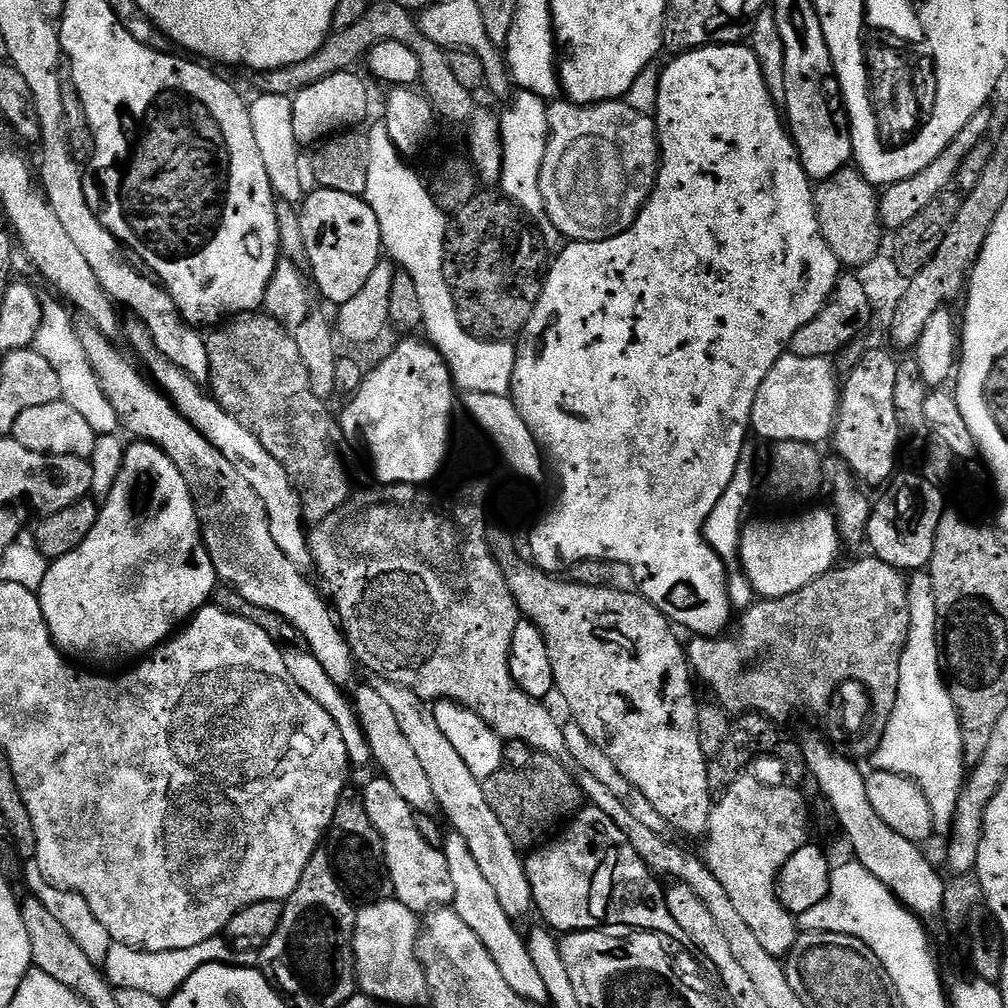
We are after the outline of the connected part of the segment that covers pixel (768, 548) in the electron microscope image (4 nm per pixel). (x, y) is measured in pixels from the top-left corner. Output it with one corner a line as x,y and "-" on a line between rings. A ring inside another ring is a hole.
831,511
808,512
793,520
764,520
761,524
751,524
740,534
738,564
744,567
744,576
752,583
757,597
773,600
794,594
837,567
842,541

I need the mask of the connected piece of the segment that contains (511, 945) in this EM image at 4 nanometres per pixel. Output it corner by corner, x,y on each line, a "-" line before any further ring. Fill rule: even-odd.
453,830
448,834
444,844
442,843
442,851
446,866
450,866
450,878
454,882
454,898
450,905
452,911
458,914
458,918
462,918
462,922
466,922
466,926
470,926
470,930
474,930
474,934
478,934
478,942
482,942
482,946
490,950
490,958
494,958
498,970
502,970
502,978
506,978
506,983
510,985
510,990
514,990
514,994
526,998
534,1006
547,1005
546,985
542,983
542,974
538,974
534,961
530,958
525,935
516,929
517,921
502,910
494,888
483,876
481,867
475,862
462,834

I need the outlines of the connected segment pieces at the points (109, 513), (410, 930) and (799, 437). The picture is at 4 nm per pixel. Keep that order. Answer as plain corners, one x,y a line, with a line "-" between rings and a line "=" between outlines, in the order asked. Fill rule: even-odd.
136,440
124,452
120,473
117,474
116,481
108,492
108,501
100,508
100,517
98,522
94,522
94,530
86,534
86,542
82,542
78,550
70,550
70,554
49,563
48,573
38,595
48,633
52,635
52,641
65,657
77,656
80,660
93,660
96,664
120,664
123,660
132,662
137,658
143,658
160,647
185,621
195,616
211,601
208,599
211,598
216,584
218,585
218,577
208,547
204,545
204,533
200,530
200,515
196,513
196,500
192,496
186,478
182,476
182,470
178,470
178,466
156,444
149,444
146,440
=
381,898
363,905
356,914
356,922
351,929
352,949
354,950
355,983
360,983
359,991
372,1000
388,1004
416,1004
429,995
424,968
416,959
416,937
418,935
418,916
411,912
402,901
395,898
=
791,354
780,357
771,368
754,398
750,428
764,440
793,440
817,446
833,435
836,414
840,411
841,385
836,384
833,361
828,358
798,358

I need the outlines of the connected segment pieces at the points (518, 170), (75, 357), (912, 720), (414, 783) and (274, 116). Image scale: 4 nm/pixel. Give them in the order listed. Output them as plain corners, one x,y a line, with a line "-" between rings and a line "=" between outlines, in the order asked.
522,90
515,91
511,100
508,108
499,115
502,162
498,184
501,193
517,207
523,209
525,215
532,220
543,243
546,246
548,244
557,247
561,243
562,237
550,222
541,190
541,166
542,160
545,158
550,132
548,104
540,96
=
46,296
41,299
42,324
38,328
38,334
35,335
32,348
47,359
55,369
62,387
62,399
78,411
82,418
85,418
90,428
98,436
117,431
119,429
117,414
110,405
109,399
105,397
101,383
98,382
97,375
94,374
93,367
90,366
90,360
86,356
86,350
82,347
76,324
72,322
72,318
66,310
68,308
57,297
54,298
=
926,574
911,577
908,586
910,602
910,634
902,654
902,670
898,682
898,702
882,742
870,757
877,772
902,774
910,778
926,794
930,814
934,814
936,832
952,830
958,798
964,789
966,765
962,750
960,719
948,693
940,662
940,647
936,641
936,603
932,597
932,580
=
364,682
364,685
357,690
354,695
354,707
356,716
360,720
360,729
364,732
366,742
372,751
372,758
375,767
380,767
383,779
388,780
406,798
406,802
416,812
426,812
429,814
437,811
438,805
435,800
433,786
422,770
422,765
418,762
418,757
414,754
413,747
410,746
409,739
402,734
401,727
398,726
397,717
395,717
385,699
374,690
371,683
=
260,94
253,104
247,105
250,126
254,126
254,142
258,142
258,154
266,162
266,174
272,183
272,190
281,201
299,205
306,193
298,175
298,158
302,154
301,145
294,138
294,110
292,97
282,94

